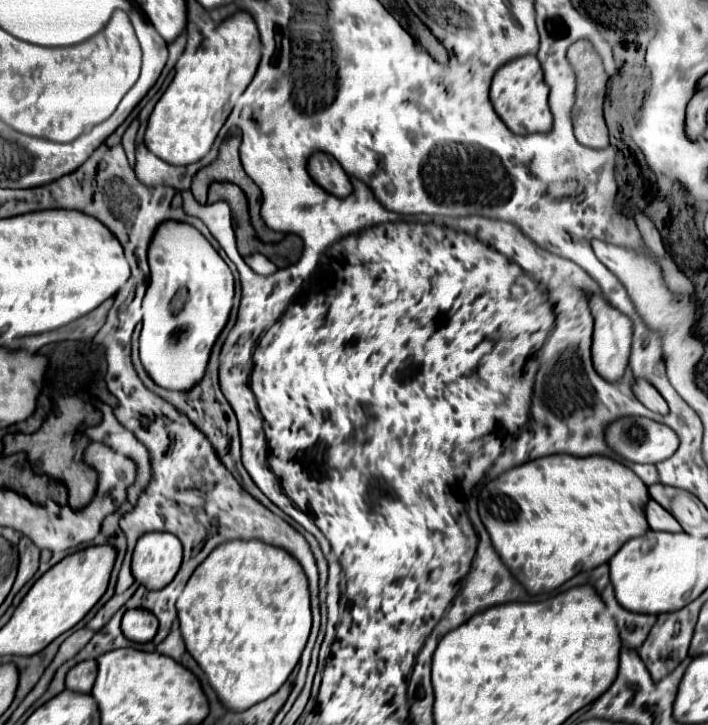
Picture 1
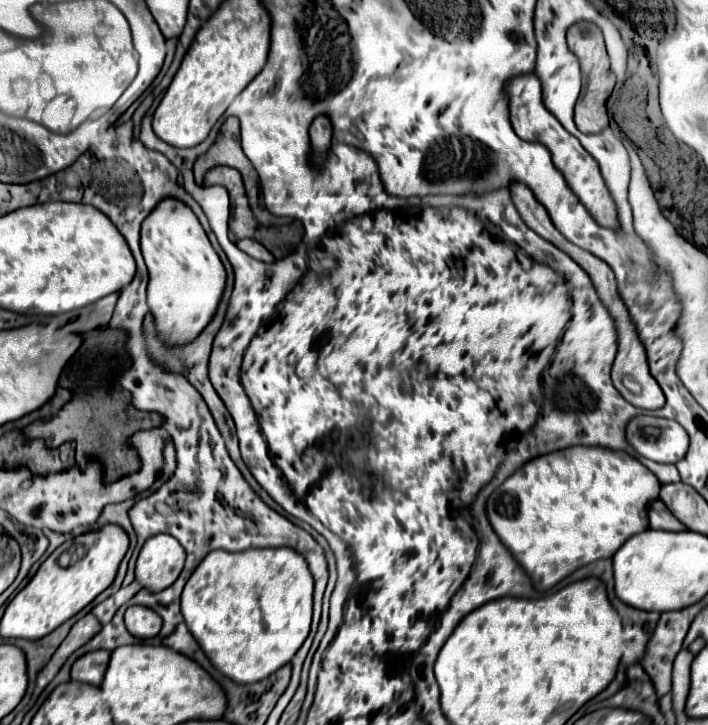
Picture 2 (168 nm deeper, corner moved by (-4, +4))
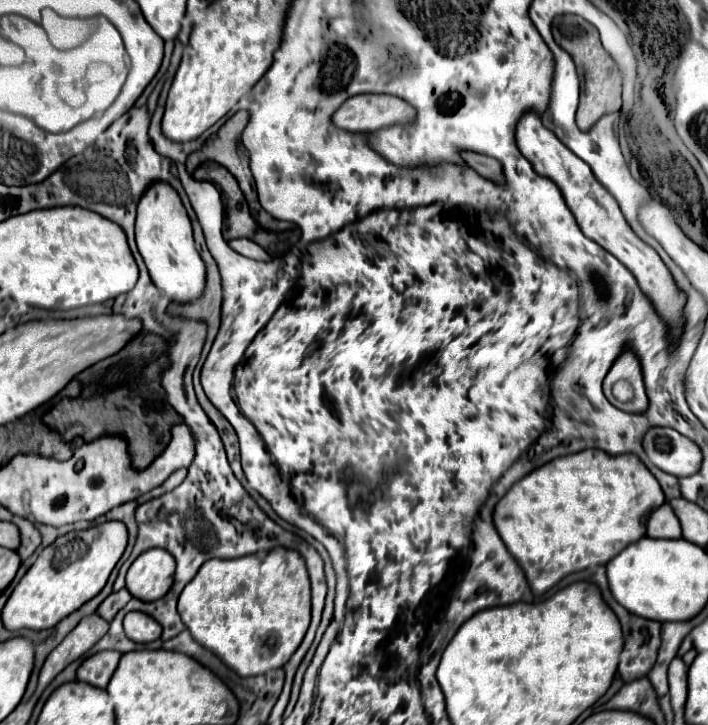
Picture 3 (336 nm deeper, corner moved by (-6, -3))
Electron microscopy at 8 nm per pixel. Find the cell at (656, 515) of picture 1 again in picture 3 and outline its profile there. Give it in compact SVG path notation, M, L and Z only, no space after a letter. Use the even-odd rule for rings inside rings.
M669 504L659 506L647 520L647 536L651 538L681 538L681 524Z

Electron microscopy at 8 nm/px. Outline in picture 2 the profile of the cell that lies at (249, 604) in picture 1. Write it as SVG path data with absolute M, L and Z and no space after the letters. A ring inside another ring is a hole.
M289 547L249 549L239 553L211 551L193 571L181 593L181 613L191 635L211 663L235 683L257 683L291 661L309 635L313 611L313 577L307 561Z

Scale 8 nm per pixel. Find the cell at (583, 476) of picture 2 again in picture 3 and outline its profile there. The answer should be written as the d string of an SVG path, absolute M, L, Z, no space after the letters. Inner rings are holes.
M583 450L555 458L521 478L495 506L493 522L511 556L523 568L535 596L551 590L561 578L589 566L601 566L619 554L627 544L645 536L643 516L665 504L665 494L655 476L637 456L607 456L599 450Z

